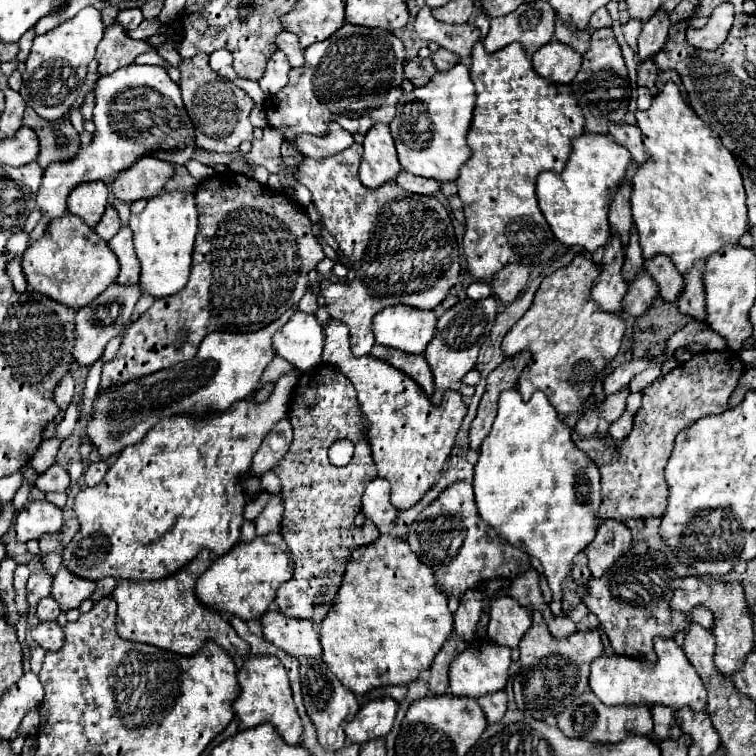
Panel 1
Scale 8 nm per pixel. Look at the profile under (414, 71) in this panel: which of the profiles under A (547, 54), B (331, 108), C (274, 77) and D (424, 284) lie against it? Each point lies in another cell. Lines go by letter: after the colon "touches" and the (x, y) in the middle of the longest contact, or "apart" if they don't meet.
A: apart
B: touches (403, 68)
C: apart
D: apart

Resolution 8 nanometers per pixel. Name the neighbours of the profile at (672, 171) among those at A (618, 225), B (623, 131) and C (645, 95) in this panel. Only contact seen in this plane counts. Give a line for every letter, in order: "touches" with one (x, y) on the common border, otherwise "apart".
A: touches (630, 206)
B: touches (642, 143)
C: touches (648, 106)

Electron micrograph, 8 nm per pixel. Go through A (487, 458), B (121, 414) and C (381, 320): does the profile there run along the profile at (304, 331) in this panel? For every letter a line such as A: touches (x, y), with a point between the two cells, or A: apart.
A: apart
B: touches (279, 329)
C: apart

